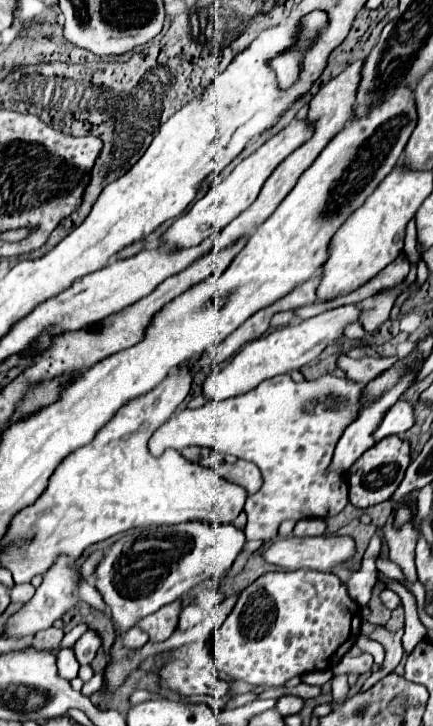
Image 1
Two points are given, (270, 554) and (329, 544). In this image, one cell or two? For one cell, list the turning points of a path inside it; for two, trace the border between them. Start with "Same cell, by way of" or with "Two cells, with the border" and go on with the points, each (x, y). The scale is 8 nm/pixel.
Same cell, by way of (299, 548)

